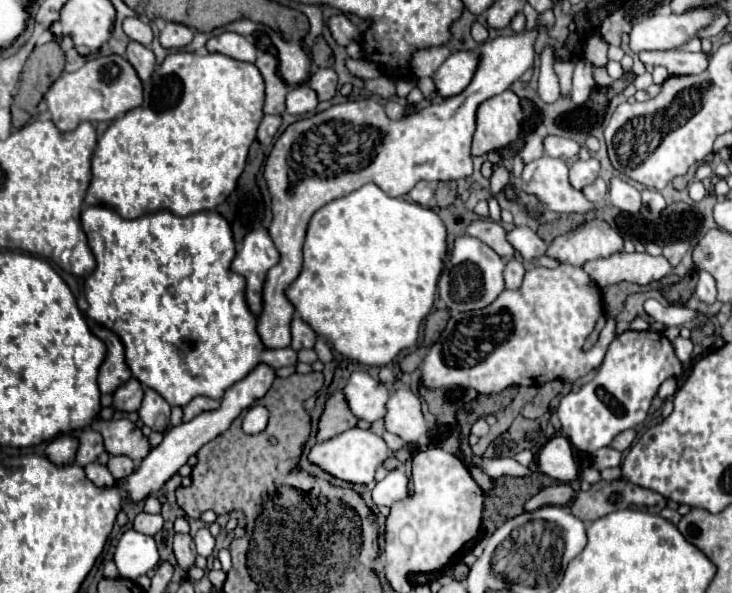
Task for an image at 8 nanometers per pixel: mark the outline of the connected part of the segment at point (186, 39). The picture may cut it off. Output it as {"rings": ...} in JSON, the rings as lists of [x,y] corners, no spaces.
{"rings":[[[165,23],[159,41],[165,49],[177,49],[189,45],[193,39],[193,31],[181,23]]]}

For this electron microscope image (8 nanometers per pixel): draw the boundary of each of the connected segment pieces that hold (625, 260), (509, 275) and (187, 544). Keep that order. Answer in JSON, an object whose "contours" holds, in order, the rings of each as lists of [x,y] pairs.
{"contours":[[[[619,251],[605,259],[595,259],[583,265],[585,273],[603,289],[613,283],[629,281],[637,285],[649,285],[651,281],[663,279],[673,273],[673,265],[661,255],[653,257],[649,253],[625,253]]],[[[511,259],[505,267],[505,287],[507,289],[519,289],[521,283],[523,283],[523,277],[525,277],[525,267],[521,261],[515,261]]],[[[175,535],[175,541],[173,541],[173,551],[175,551],[175,557],[177,557],[177,563],[183,571],[189,571],[193,565],[195,565],[195,543],[191,539],[191,535]]]]}

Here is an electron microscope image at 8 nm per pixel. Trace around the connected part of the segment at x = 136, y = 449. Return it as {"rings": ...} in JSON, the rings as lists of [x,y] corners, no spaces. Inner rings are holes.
{"rings":[[[101,419],[95,421],[91,427],[103,435],[105,449],[109,451],[109,455],[127,455],[133,461],[141,461],[151,451],[149,439],[129,419],[115,419],[115,421]]]}

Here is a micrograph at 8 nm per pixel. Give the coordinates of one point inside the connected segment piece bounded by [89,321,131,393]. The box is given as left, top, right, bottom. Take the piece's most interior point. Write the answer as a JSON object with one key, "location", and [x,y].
{"location":[114,372]}

